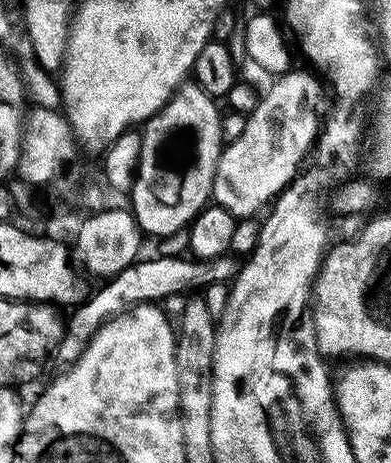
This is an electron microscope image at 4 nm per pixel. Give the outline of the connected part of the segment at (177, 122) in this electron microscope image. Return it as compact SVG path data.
M189 80L178 86L172 98L158 110L148 122L144 123L141 135L141 155L137 161L137 177L133 180L131 213L137 225L146 235L154 234L165 238L186 229L193 219L205 209L213 192L213 181L217 165L221 159L222 111L217 111L218 103L196 81Z

